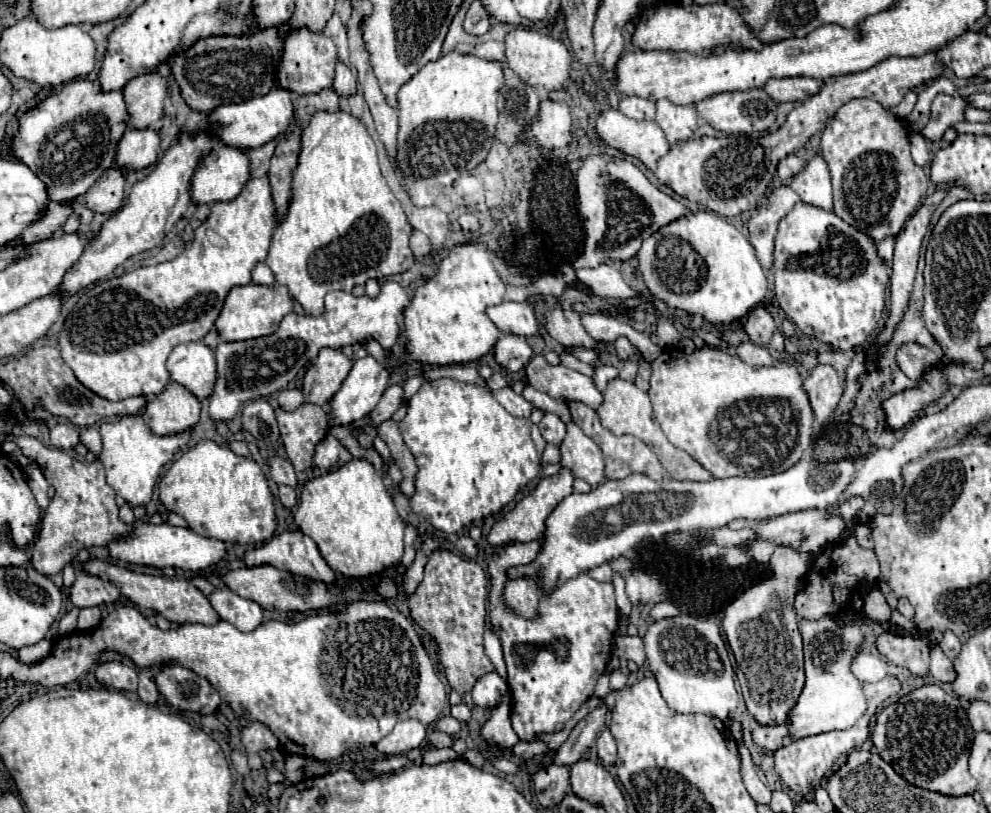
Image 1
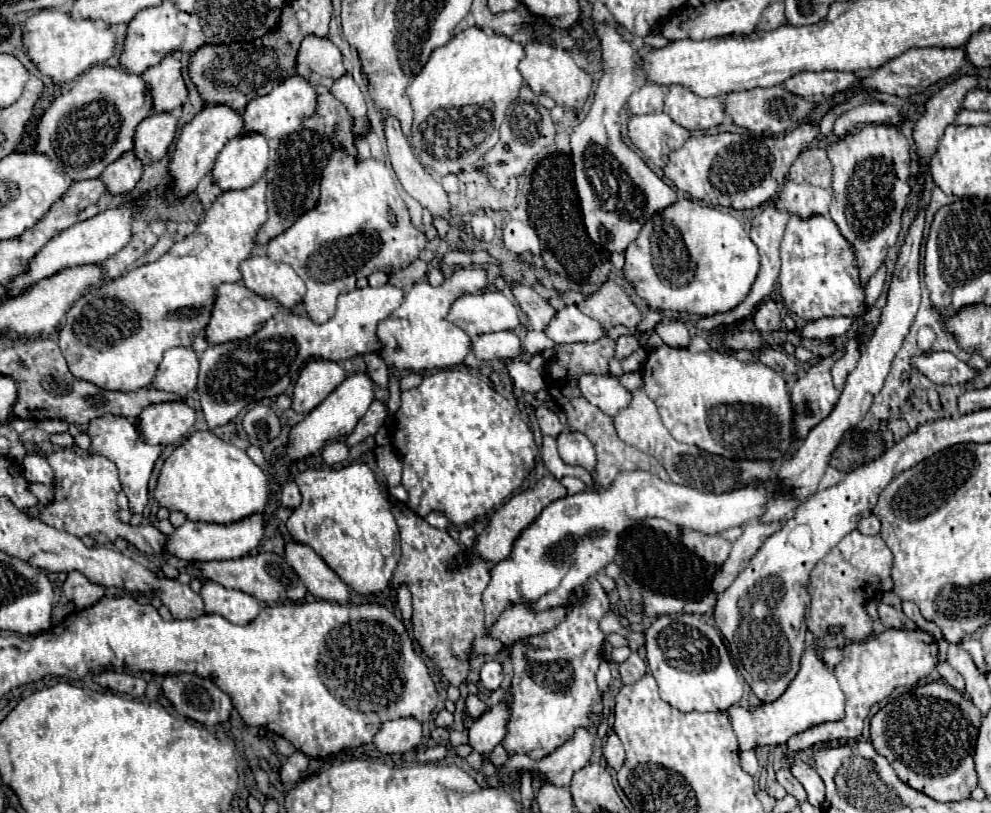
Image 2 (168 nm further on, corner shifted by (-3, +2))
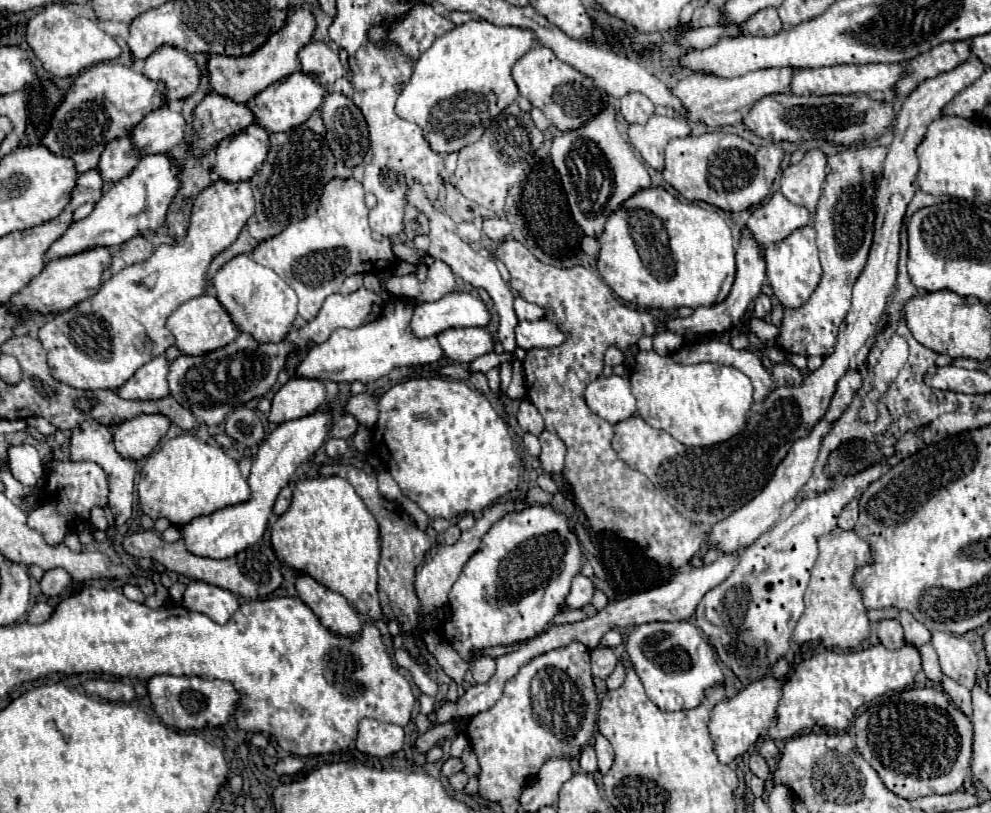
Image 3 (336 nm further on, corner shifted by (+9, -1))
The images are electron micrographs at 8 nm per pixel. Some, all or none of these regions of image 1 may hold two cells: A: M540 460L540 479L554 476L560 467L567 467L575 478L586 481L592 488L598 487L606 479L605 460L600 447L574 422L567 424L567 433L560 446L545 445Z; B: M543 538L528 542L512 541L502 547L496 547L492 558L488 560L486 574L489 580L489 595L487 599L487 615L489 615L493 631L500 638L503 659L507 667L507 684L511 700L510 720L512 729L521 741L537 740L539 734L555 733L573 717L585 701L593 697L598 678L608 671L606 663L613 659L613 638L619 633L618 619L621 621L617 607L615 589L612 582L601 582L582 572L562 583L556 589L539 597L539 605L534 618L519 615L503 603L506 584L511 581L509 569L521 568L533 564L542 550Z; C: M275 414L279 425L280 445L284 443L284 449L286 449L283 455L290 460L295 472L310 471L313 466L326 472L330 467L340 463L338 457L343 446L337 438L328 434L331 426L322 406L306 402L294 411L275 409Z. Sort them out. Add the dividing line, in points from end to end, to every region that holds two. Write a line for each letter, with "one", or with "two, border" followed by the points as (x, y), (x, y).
A: two, border (559, 446), (560, 455), (557, 461), (542, 465)
B: one
C: two, border (327, 433), (315, 445), (312, 458), (314, 465)

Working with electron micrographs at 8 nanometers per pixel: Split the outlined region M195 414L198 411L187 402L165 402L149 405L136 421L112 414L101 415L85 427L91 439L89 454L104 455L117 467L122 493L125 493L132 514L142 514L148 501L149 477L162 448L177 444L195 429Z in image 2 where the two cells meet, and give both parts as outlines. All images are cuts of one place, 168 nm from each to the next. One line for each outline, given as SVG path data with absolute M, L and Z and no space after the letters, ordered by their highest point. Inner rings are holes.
M165 402L143 409L135 424L140 438L149 445L177 444L195 429L198 411L187 402Z
M112 414L101 415L88 423L84 429L91 439L89 454L104 455L110 459L117 467L119 480L122 486L122 493L125 493L129 502L129 510L132 514L142 514L148 501L149 477L153 471L155 462L162 453L162 446L149 445L145 443L140 434L135 421L123 416Z

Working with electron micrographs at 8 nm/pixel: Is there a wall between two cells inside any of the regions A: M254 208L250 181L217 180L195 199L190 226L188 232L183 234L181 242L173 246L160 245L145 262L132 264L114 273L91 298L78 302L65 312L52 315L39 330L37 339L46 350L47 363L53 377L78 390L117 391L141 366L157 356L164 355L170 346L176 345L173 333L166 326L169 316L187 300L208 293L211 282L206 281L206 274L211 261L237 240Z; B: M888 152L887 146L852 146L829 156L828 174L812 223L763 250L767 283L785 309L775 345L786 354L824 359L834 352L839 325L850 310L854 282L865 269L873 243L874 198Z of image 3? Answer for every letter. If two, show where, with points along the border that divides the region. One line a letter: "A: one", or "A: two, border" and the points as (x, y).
A: one
B: two, border (811, 223), (815, 232), (821, 277), (816, 288), (799, 307), (785, 309)

